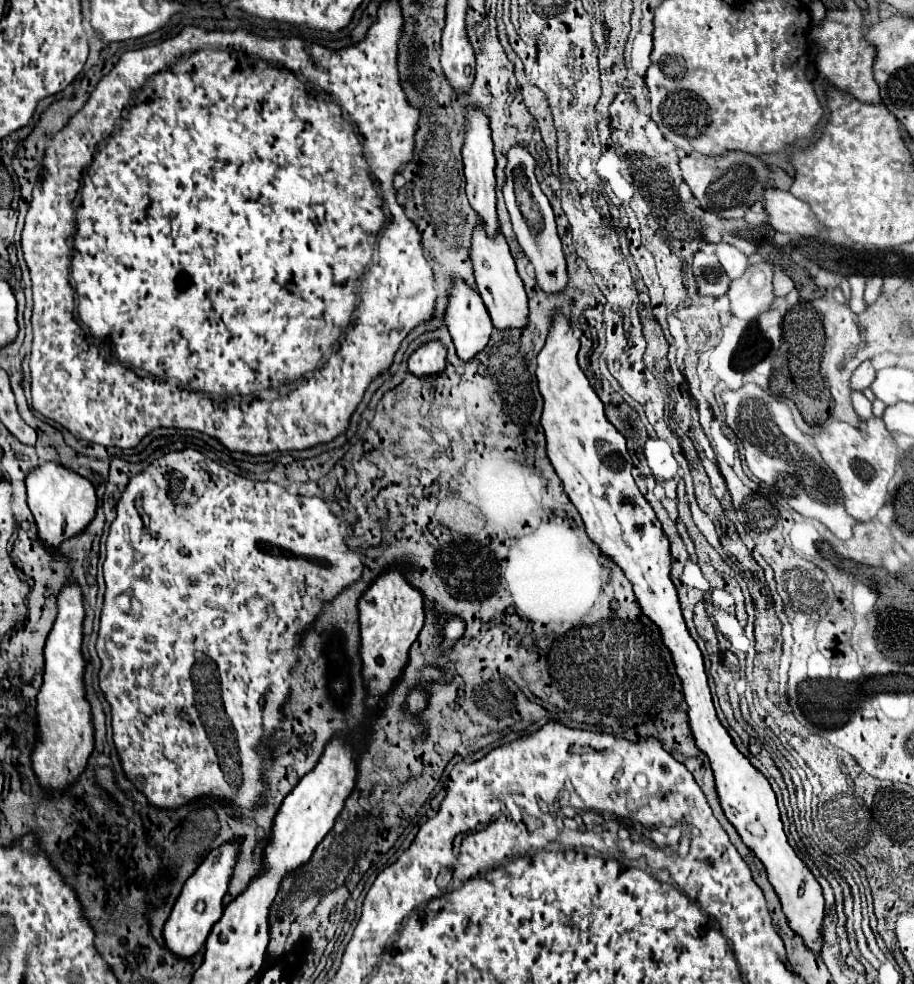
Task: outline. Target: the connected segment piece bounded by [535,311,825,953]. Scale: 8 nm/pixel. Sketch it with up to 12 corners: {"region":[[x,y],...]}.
{"region":[[555,311],[535,369],[547,455],[683,681],[725,817],[819,953],[825,901],[769,781],[717,719],[625,437]]}

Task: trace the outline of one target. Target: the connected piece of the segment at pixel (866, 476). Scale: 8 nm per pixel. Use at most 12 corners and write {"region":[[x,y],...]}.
{"region":[[833,421],[815,447],[857,521],[875,519],[897,467],[885,423]]}

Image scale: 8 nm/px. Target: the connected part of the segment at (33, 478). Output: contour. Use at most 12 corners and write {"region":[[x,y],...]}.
{"region":[[61,463],[33,467],[39,537],[61,545],[95,517],[93,483]]}

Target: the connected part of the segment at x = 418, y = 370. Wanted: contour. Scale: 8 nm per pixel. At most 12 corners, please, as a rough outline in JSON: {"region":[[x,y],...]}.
{"region":[[433,339],[409,355],[413,375],[445,369],[447,347]]}

